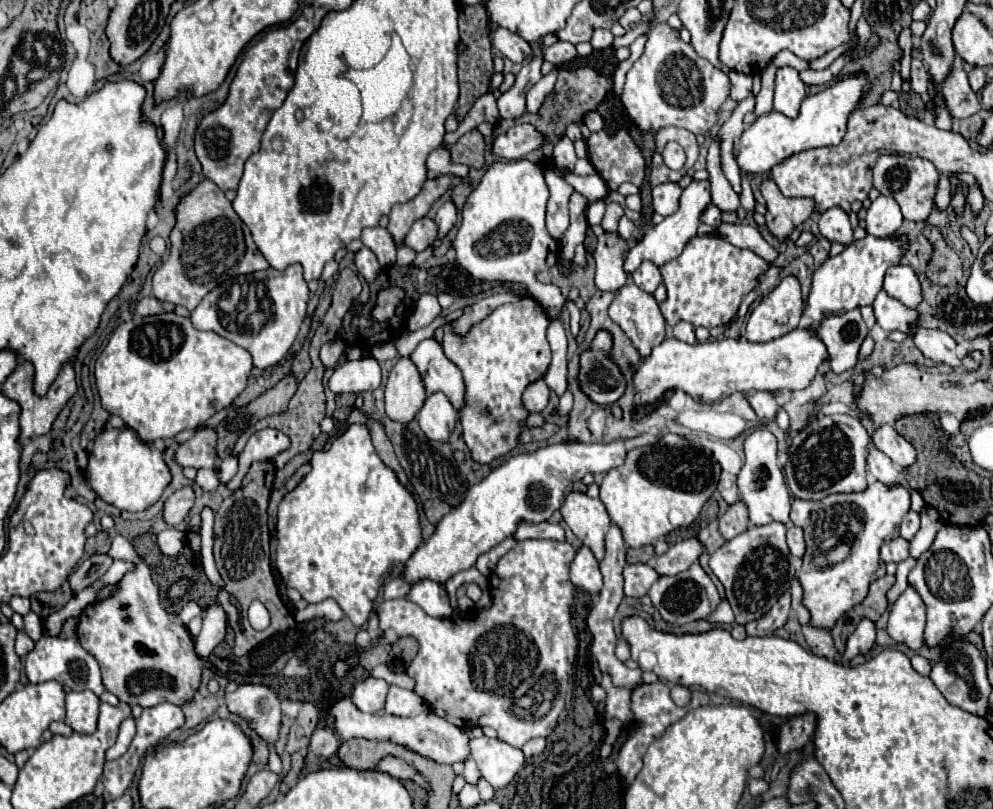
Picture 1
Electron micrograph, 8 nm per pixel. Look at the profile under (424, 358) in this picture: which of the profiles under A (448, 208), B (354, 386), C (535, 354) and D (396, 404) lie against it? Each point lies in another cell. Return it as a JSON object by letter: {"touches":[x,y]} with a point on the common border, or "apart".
{"A":"apart","B":"apart","C":{"touches":[461,373]},"D":{"touches":[419,374]}}

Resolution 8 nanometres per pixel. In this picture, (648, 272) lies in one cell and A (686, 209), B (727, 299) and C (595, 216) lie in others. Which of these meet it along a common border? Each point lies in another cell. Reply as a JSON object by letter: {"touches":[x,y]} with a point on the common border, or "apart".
{"A":{"touches":[641,263]},"B":{"touches":[661,275]},"C":"apart"}

